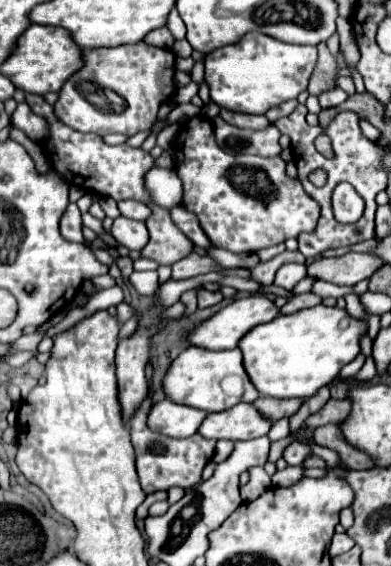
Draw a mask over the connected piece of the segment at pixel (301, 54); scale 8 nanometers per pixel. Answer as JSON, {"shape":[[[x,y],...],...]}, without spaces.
{"shape":[[[246,33],[236,45],[226,45],[206,55],[210,97],[224,109],[264,115],[270,107],[296,99],[306,91],[316,57],[314,45],[288,45],[264,33]]]}

